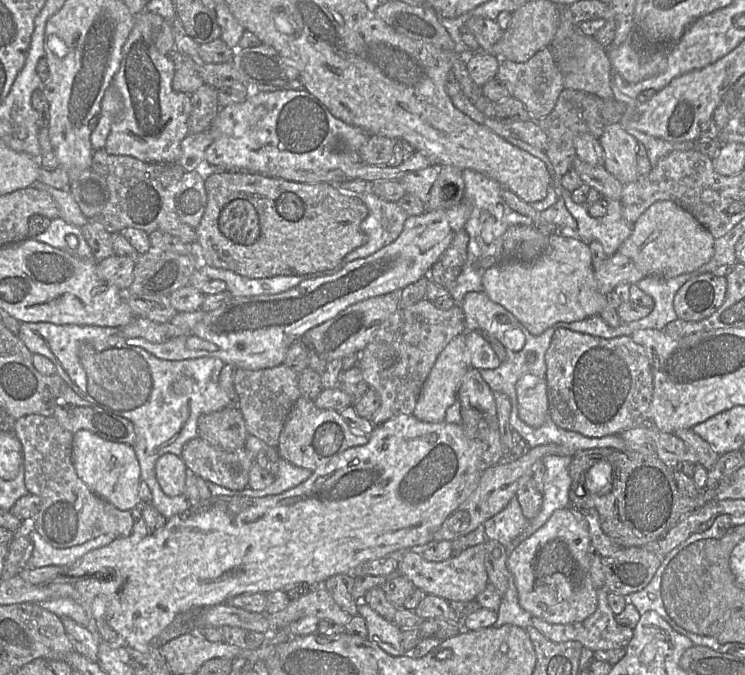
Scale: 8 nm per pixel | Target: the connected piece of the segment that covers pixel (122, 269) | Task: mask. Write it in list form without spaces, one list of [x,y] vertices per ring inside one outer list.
[[[114,254],[98,261],[97,273],[101,279],[125,294],[133,282],[135,264],[136,262],[129,258]]]

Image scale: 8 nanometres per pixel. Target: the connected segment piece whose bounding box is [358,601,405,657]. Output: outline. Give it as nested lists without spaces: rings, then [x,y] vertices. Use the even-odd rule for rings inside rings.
[[[363,601],[358,603],[358,615],[366,621],[369,641],[376,643],[391,656],[397,657],[405,654],[401,646],[402,629],[384,619]]]

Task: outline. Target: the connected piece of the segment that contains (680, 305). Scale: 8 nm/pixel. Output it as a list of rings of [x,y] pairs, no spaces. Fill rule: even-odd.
[[[712,272],[699,274],[677,291],[674,308],[686,321],[700,321],[711,316],[725,301],[727,278]]]

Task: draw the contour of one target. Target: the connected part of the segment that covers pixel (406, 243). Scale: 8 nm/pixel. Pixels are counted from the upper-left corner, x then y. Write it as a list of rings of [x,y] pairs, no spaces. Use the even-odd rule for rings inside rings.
[[[462,201],[457,206],[447,210],[426,210],[420,216],[408,216],[401,234],[395,241],[366,258],[356,259],[346,264],[336,274],[302,281],[296,287],[279,294],[234,297],[216,310],[206,312],[202,320],[188,334],[169,338],[163,343],[153,343],[144,338],[126,339],[126,343],[143,348],[163,360],[180,361],[214,357],[221,359],[225,364],[233,365],[235,368],[247,370],[279,366],[284,363],[290,346],[303,339],[310,329],[335,317],[357,302],[402,290],[409,284],[428,276],[431,267],[448,248],[455,235],[464,229],[470,214],[470,204]]]

